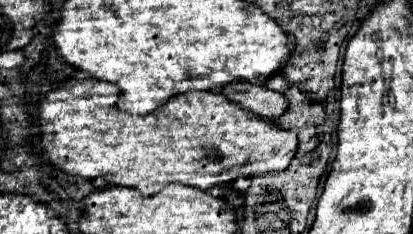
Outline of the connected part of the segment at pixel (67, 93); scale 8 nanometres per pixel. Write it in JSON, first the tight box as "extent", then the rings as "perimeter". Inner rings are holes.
{"extent":[39,80,297,196],"perimeter":[[[70,80],[67,85],[51,90],[39,104],[41,116],[41,146],[51,162],[71,176],[105,178],[117,186],[129,186],[141,190],[143,196],[155,196],[171,182],[209,190],[219,184],[235,182],[237,178],[251,178],[255,174],[283,172],[289,168],[297,152],[297,134],[279,128],[275,122],[267,122],[261,116],[241,108],[241,104],[229,100],[221,92],[189,92],[171,98],[163,108],[147,116],[135,116],[121,112],[115,102],[121,90],[101,80]]]}

